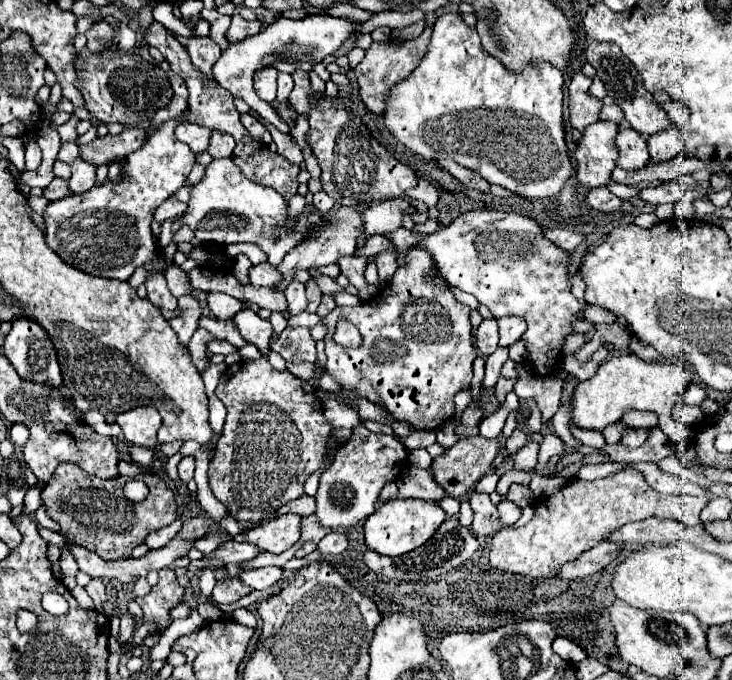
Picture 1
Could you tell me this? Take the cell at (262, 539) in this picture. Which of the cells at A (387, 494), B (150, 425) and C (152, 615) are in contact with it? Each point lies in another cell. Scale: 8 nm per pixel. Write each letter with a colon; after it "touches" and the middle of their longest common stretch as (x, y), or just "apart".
A: apart
B: apart
C: apart

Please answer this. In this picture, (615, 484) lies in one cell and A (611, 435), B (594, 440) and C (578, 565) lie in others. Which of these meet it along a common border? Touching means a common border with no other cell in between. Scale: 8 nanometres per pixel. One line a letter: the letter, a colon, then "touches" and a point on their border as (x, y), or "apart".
A: apart
B: apart
C: touches (577, 556)

